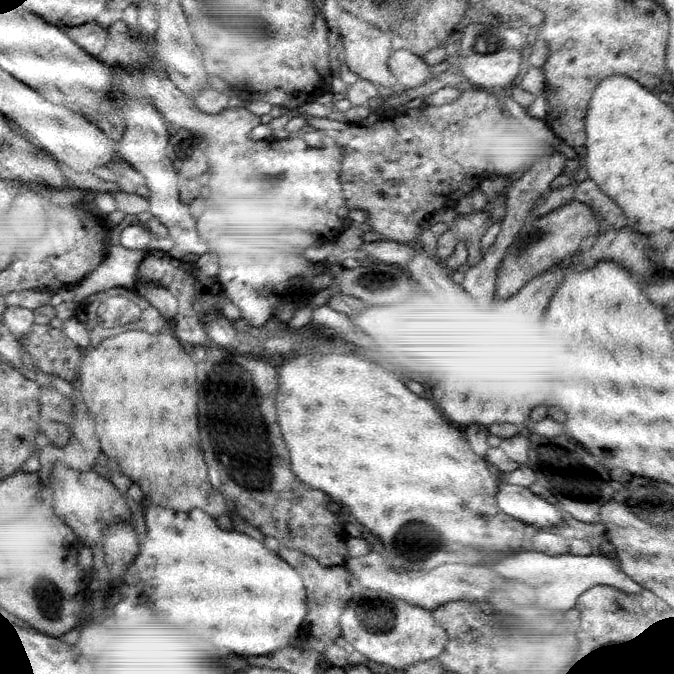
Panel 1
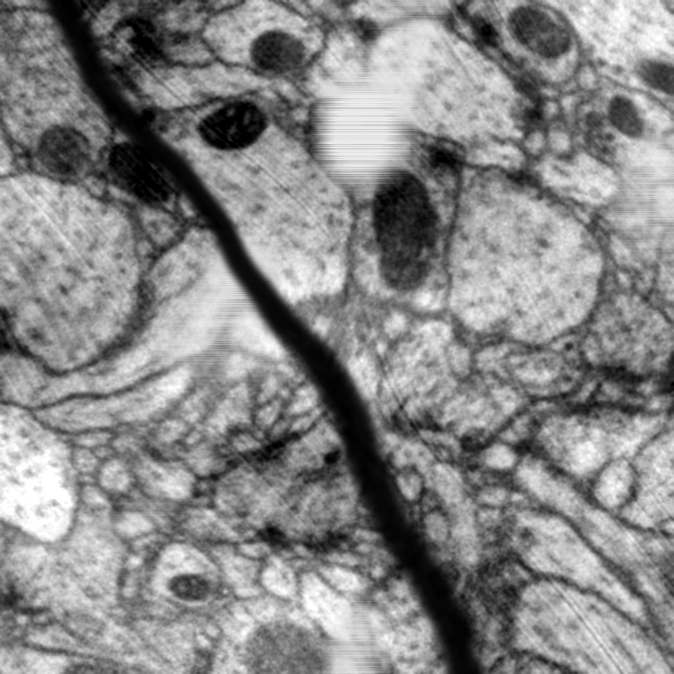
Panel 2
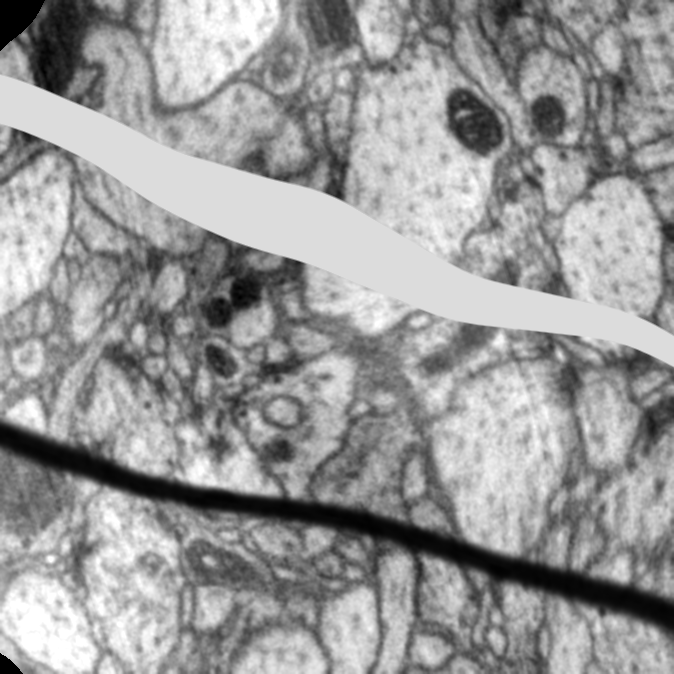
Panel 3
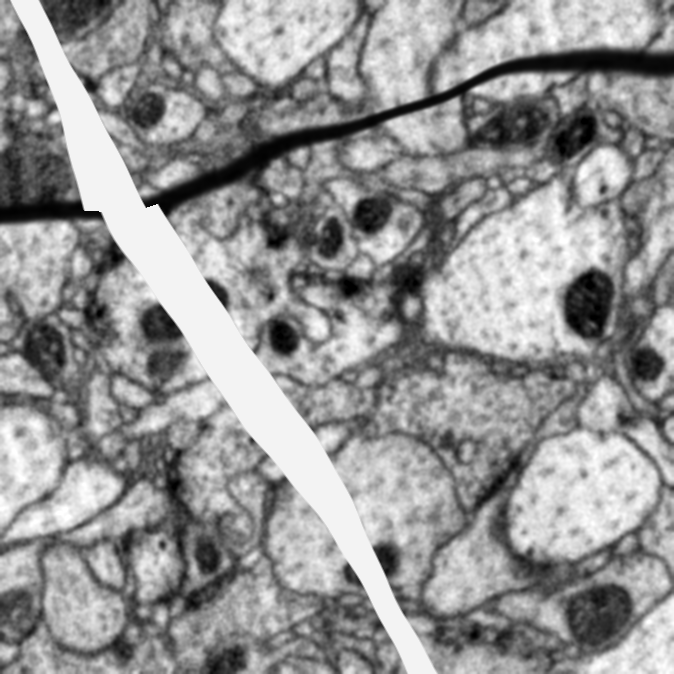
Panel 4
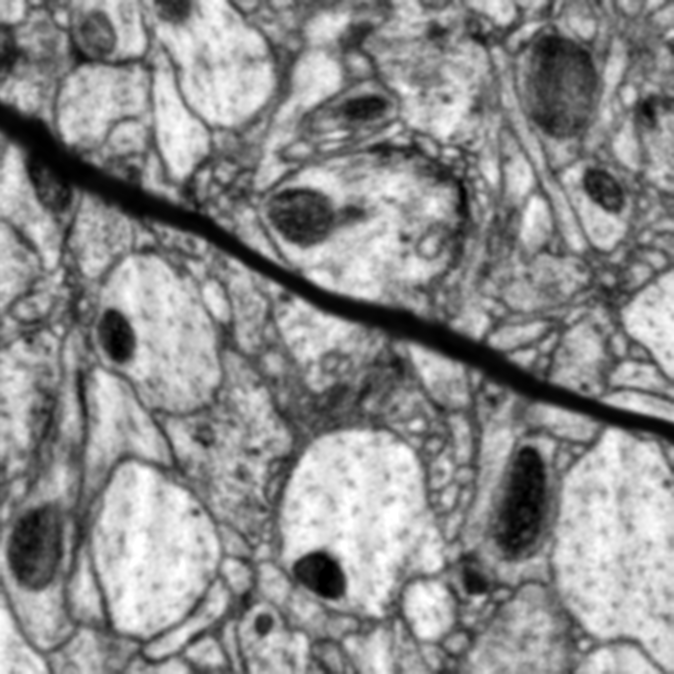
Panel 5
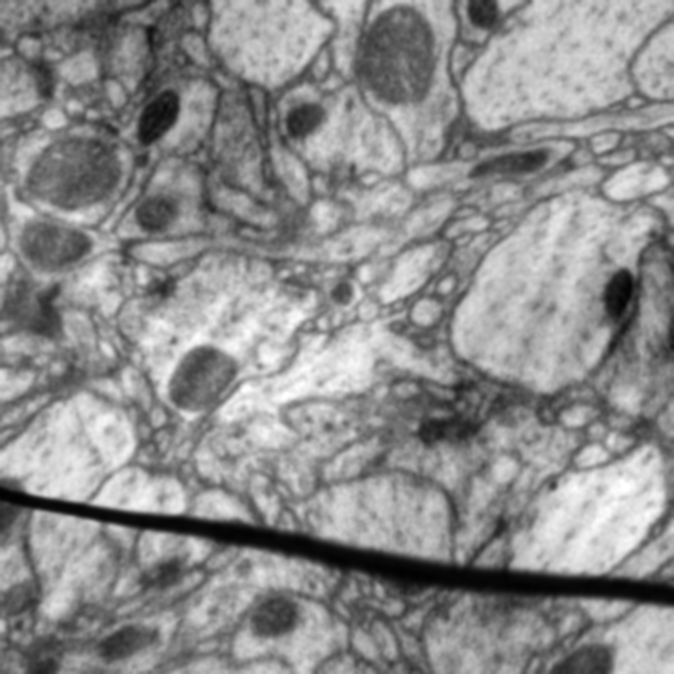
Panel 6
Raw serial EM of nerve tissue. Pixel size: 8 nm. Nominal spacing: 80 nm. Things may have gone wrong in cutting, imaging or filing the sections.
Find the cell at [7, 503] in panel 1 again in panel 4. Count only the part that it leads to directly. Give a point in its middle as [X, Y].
[357, 673]

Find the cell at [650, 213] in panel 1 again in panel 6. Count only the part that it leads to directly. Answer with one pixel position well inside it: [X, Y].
[260, 28]

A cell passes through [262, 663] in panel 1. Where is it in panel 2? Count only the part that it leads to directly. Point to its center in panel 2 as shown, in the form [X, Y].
[376, 8]

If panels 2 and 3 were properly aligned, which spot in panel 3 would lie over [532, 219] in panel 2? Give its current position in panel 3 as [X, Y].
[539, 427]

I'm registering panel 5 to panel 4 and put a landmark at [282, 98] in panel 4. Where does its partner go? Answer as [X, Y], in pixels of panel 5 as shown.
[613, 320]

